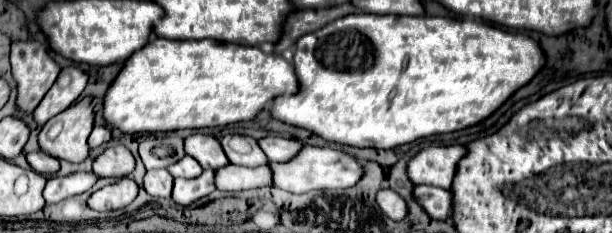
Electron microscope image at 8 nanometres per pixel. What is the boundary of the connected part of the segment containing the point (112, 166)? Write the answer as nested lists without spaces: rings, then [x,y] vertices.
[[[118,144],[118,146],[112,146],[112,148],[106,148],[96,160],[94,160],[94,172],[98,176],[116,176],[116,178],[122,178],[122,176],[128,176],[136,166],[136,160],[132,156],[132,152]]]

